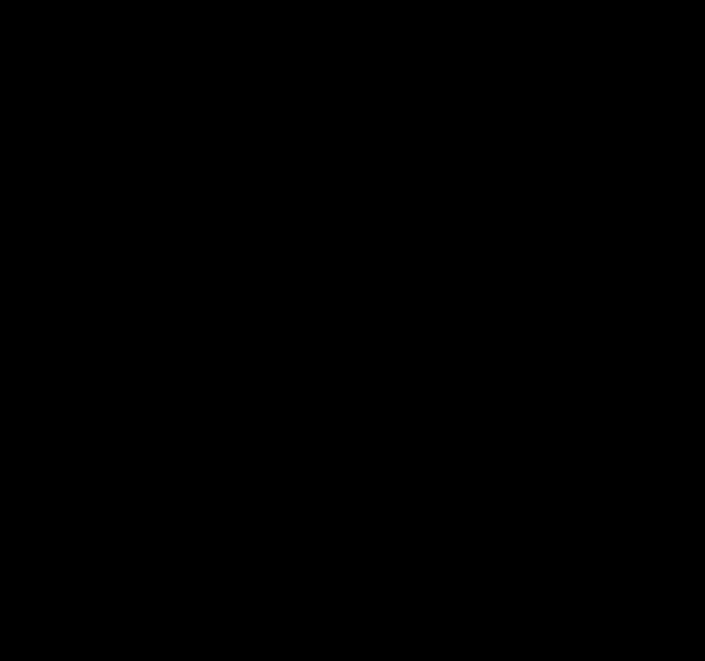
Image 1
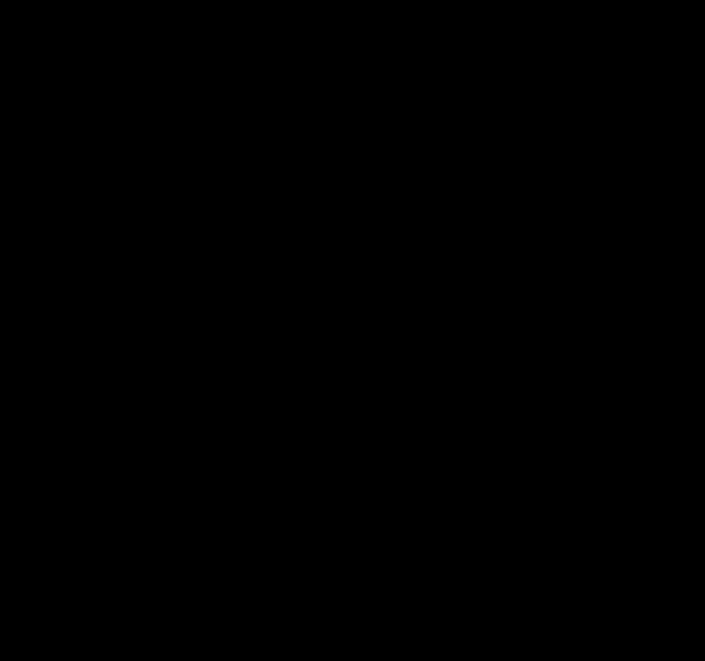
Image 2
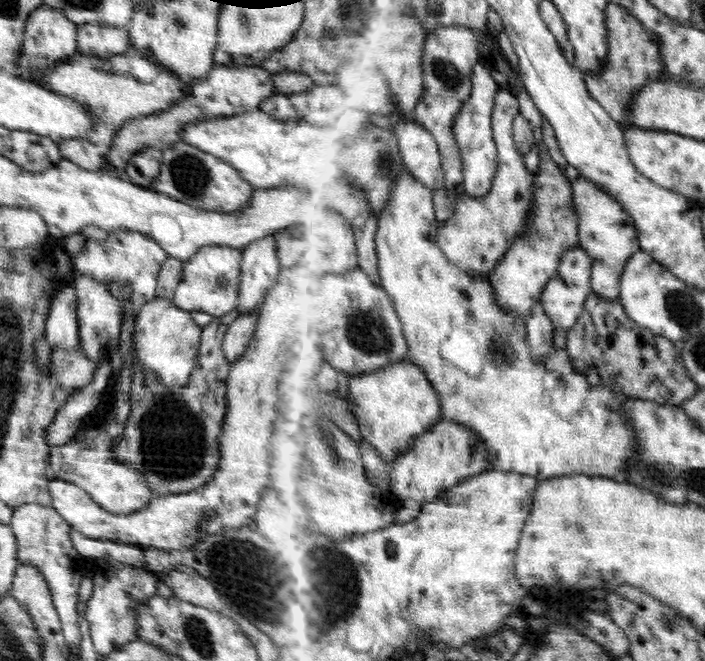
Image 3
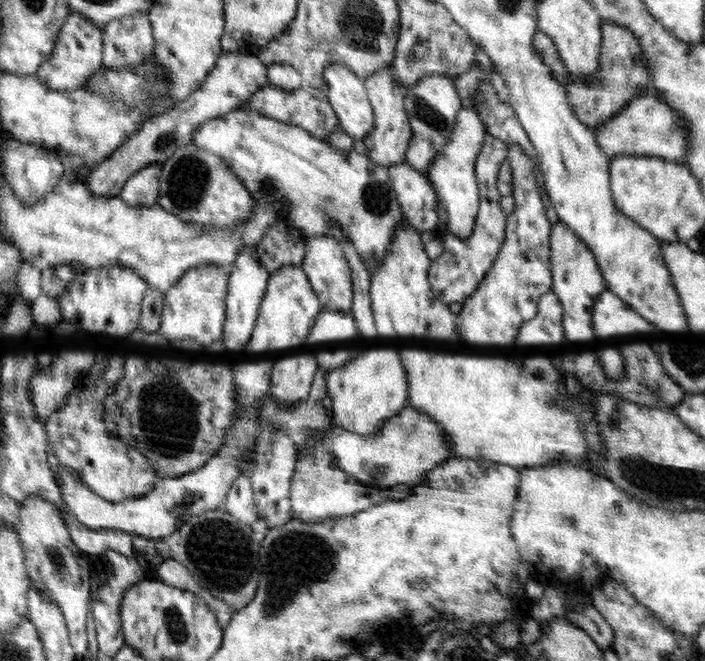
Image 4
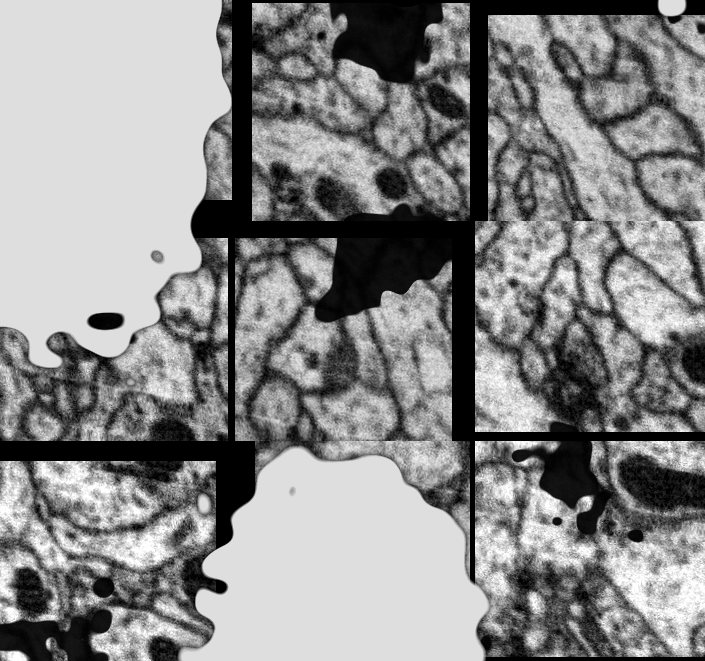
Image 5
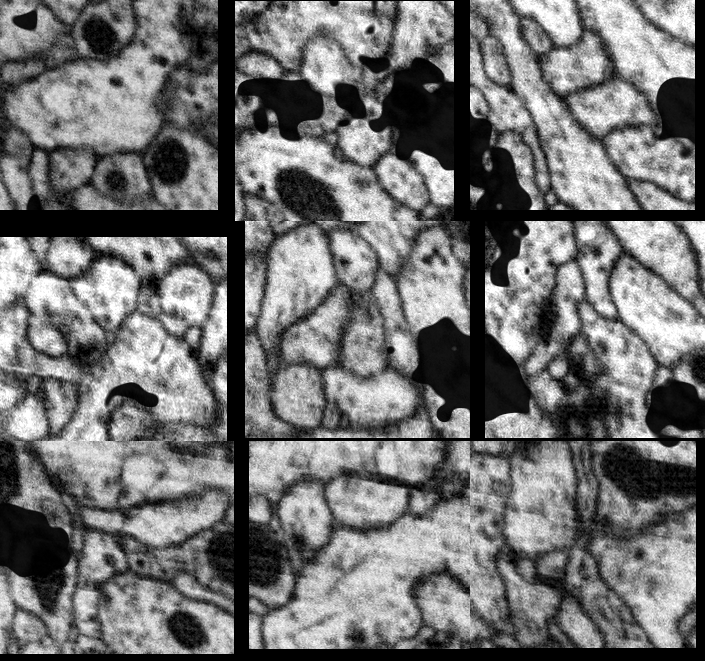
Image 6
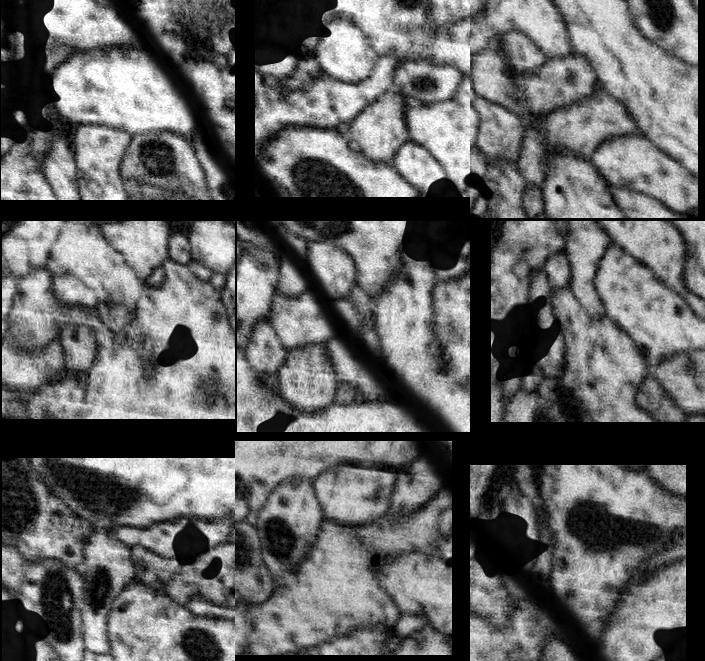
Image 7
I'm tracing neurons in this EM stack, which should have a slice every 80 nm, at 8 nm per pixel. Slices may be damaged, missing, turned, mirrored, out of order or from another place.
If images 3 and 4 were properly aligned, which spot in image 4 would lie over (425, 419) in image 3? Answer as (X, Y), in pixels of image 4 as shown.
(402, 404)

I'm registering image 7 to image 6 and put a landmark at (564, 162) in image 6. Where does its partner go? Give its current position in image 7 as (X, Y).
(556, 178)

